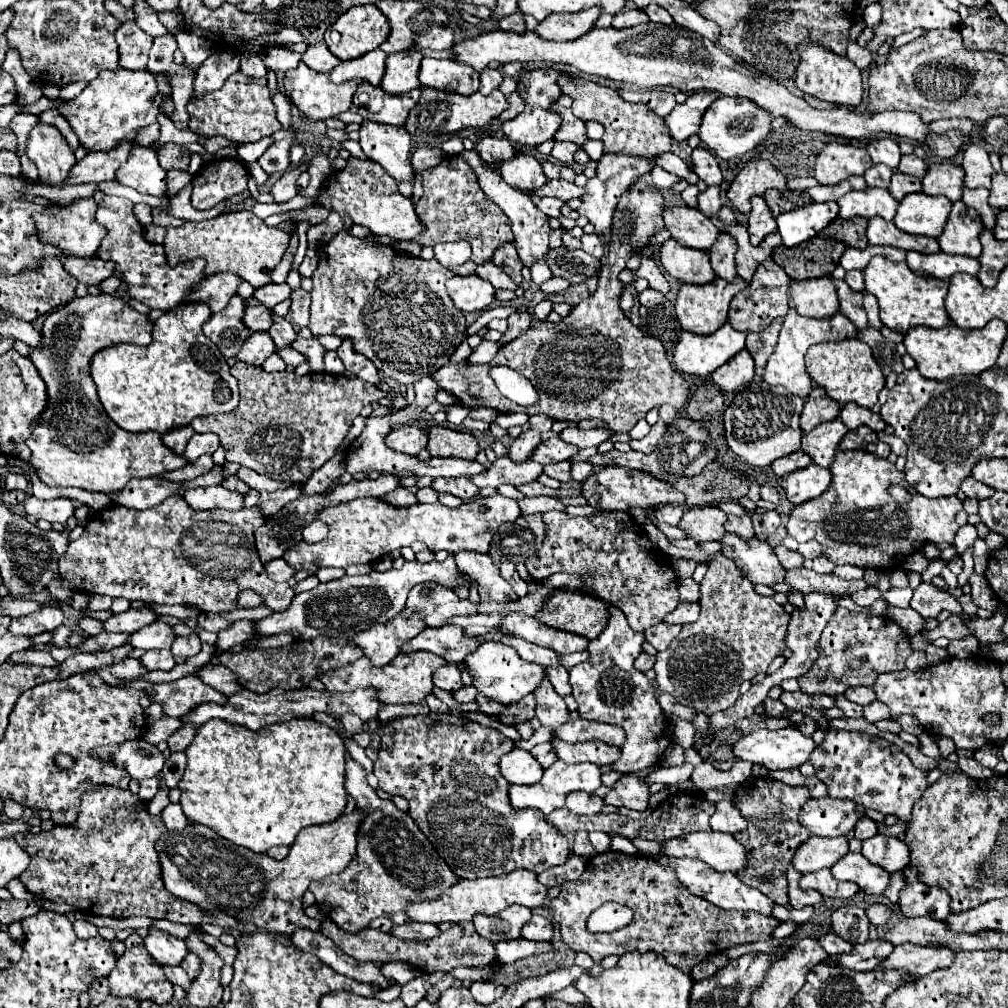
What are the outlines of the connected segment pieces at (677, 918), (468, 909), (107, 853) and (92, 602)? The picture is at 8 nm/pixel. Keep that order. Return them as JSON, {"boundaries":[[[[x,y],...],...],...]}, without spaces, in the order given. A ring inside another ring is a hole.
{"boundaries":[[[[603,852],[587,860],[587,870],[575,882],[565,882],[561,894],[549,902],[551,916],[561,928],[563,942],[577,950],[587,952],[595,964],[605,956],[627,952],[657,952],[683,972],[699,964],[707,954],[719,954],[729,946],[771,940],[771,932],[779,924],[777,918],[757,912],[733,912],[717,908],[703,898],[697,898],[681,886],[675,872],[653,860],[629,856],[621,852]],[[605,902],[619,902],[633,908],[633,922],[607,936],[587,934],[587,918]]],[[[513,870],[509,874],[497,878],[475,878],[475,880],[459,880],[453,888],[449,888],[439,900],[425,900],[419,904],[407,906],[407,916],[415,922],[463,922],[471,920],[475,914],[499,914],[501,910],[521,904],[527,908],[541,908],[547,898],[547,886],[537,880],[537,874],[529,870]]],[[[97,786],[97,790],[87,790],[81,796],[79,816],[69,826],[53,826],[51,830],[41,830],[39,834],[15,834],[15,842],[27,850],[31,856],[29,868],[21,874],[21,882],[27,890],[43,900],[65,902],[79,912],[95,914],[95,916],[111,916],[111,918],[127,918],[127,916],[147,916],[147,918],[165,918],[179,924],[213,924],[225,930],[233,928],[233,920],[223,920],[211,912],[201,910],[165,890],[161,882],[161,862],[157,858],[157,838],[165,834],[167,826],[159,816],[151,816],[147,810],[147,802],[127,790],[117,790],[115,786]]],[[[93,594],[93,598],[89,598],[87,610],[95,612],[95,610],[109,610],[111,608],[113,598],[111,596],[103,596],[103,594]]]]}

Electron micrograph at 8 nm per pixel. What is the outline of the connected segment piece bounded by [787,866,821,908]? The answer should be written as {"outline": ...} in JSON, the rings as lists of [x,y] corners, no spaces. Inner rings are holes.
{"outline":[[[789,866],[787,870],[787,878],[789,878],[789,900],[793,908],[805,908],[805,906],[815,906],[821,902],[821,894],[817,890],[801,890],[799,880],[801,880],[801,872],[795,870],[793,866]]]}

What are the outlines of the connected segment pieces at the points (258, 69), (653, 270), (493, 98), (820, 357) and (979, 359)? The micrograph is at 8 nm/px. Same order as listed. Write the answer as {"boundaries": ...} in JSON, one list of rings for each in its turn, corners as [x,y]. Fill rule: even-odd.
{"boundaries":[[[[245,54],[241,56],[241,72],[253,78],[265,78],[269,68],[263,64],[259,54]]],[[[643,256],[643,258],[641,258],[641,266],[637,268],[635,276],[637,276],[637,278],[645,278],[651,288],[655,288],[655,290],[659,290],[659,292],[663,292],[663,294],[669,292],[669,282],[667,282],[667,278],[663,276],[661,268],[659,268],[649,256]]],[[[421,88],[421,90],[423,94],[419,98],[419,104],[409,112],[409,118],[405,122],[407,132],[415,138],[459,132],[463,128],[481,128],[493,118],[499,118],[501,112],[509,108],[509,102],[501,94],[501,90],[493,90],[493,94],[489,96],[483,96],[481,92],[475,92],[471,96],[457,96],[457,94],[449,94],[445,90],[433,90],[433,88]]],[[[857,338],[815,344],[805,354],[805,364],[813,382],[823,386],[827,390],[827,396],[837,400],[839,404],[857,402],[863,408],[873,408],[877,404],[879,392],[885,388],[885,374],[881,372],[881,366],[873,358],[871,348],[859,342]]],[[[991,320],[981,330],[957,330],[957,326],[947,324],[941,330],[929,330],[929,326],[917,326],[905,334],[907,354],[917,362],[921,376],[931,380],[945,380],[961,374],[981,374],[987,368],[993,368],[1001,346],[1007,336],[1007,324],[1001,320]]]]}

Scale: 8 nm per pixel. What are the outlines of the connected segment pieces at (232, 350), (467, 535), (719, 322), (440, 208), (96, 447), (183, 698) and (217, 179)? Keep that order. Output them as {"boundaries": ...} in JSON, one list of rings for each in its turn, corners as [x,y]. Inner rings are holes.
{"boundaries":[[[[233,296],[229,306],[219,314],[213,314],[209,322],[205,322],[203,332],[211,338],[213,344],[223,352],[223,356],[237,356],[245,338],[249,338],[249,328],[241,322],[241,314],[245,314],[245,300],[241,296]]],[[[501,494],[475,498],[461,504],[459,508],[449,508],[439,502],[399,508],[381,498],[357,498],[351,502],[339,502],[329,510],[321,510],[321,514],[317,514],[317,520],[323,520],[329,526],[329,536],[319,544],[305,544],[301,540],[293,544],[291,550],[283,554],[283,558],[296,571],[307,570],[311,574],[317,574],[317,570],[323,566],[347,568],[351,564],[373,562],[381,556],[401,550],[403,546],[411,546],[417,540],[425,542],[431,552],[447,550],[449,554],[457,554],[461,550],[469,550],[477,554],[489,554],[491,540],[499,526],[513,522],[519,516],[519,504]]],[[[739,276],[735,278],[735,282],[725,282],[723,278],[715,278],[709,284],[683,284],[675,302],[675,314],[679,318],[681,328],[693,334],[713,334],[727,322],[727,310],[733,296],[745,288],[747,282]]],[[[459,156],[445,158],[439,166],[427,168],[421,172],[423,178],[423,196],[417,202],[417,214],[427,226],[427,230],[413,238],[421,246],[435,246],[437,242],[457,242],[469,240],[473,248],[471,260],[481,264],[493,256],[493,252],[503,244],[513,240],[513,232],[509,226],[509,218],[499,210],[479,188],[477,176],[469,168],[465,160]]],[[[87,294],[47,316],[41,332],[41,350],[31,350],[31,360],[47,384],[49,406],[43,412],[43,422],[25,442],[31,450],[29,462],[39,470],[43,484],[117,494],[133,478],[161,476],[187,466],[185,456],[167,448],[159,432],[133,434],[119,428],[103,410],[89,376],[89,362],[97,350],[119,342],[147,346],[151,342],[151,330],[153,320],[133,310],[117,294]]],[[[191,674],[185,678],[179,678],[175,682],[165,682],[165,684],[155,684],[155,694],[149,696],[151,700],[159,702],[163,706],[163,712],[167,716],[183,718],[189,714],[189,710],[205,704],[205,702],[215,702],[215,704],[225,704],[229,698],[205,682],[201,682],[199,676]]],[[[211,158],[191,182],[191,204],[195,210],[209,210],[247,190],[247,180],[249,168],[239,158]]]]}

